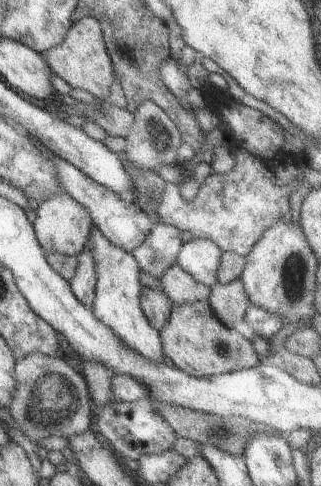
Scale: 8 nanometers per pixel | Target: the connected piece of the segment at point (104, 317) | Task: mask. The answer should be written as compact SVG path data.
M92 224L87 235L85 247L92 256L95 269L95 286L90 311L97 322L109 327L113 334L139 358L149 362L162 362L159 333L147 322L142 313L139 299L143 286L140 283L140 268L130 252L112 245Z

